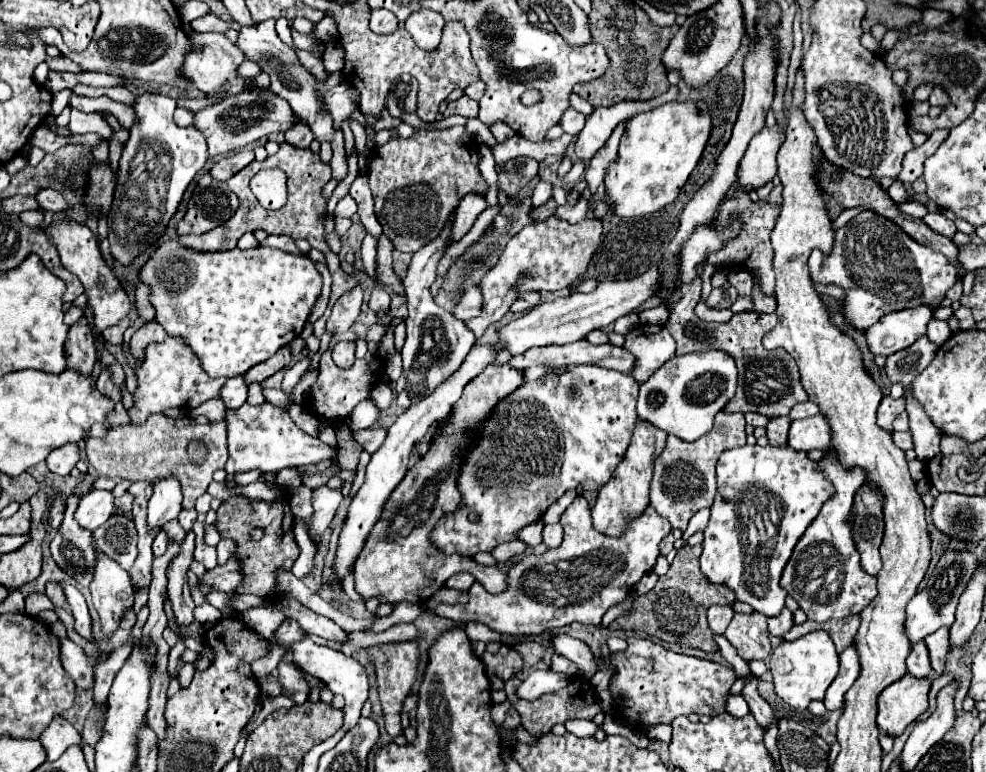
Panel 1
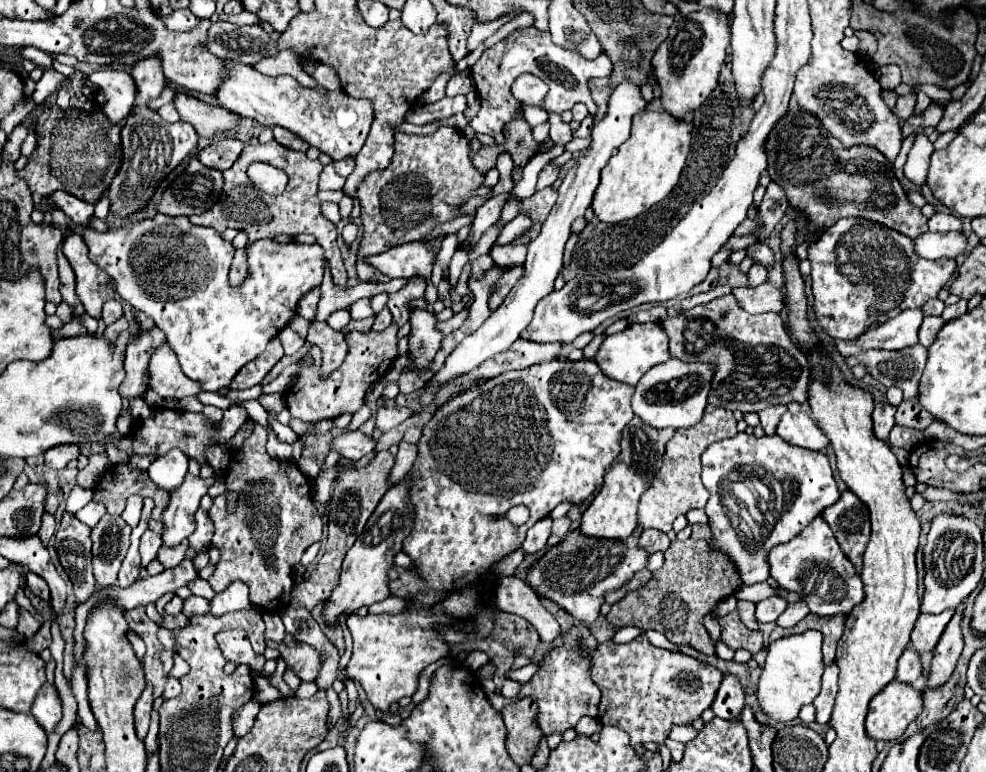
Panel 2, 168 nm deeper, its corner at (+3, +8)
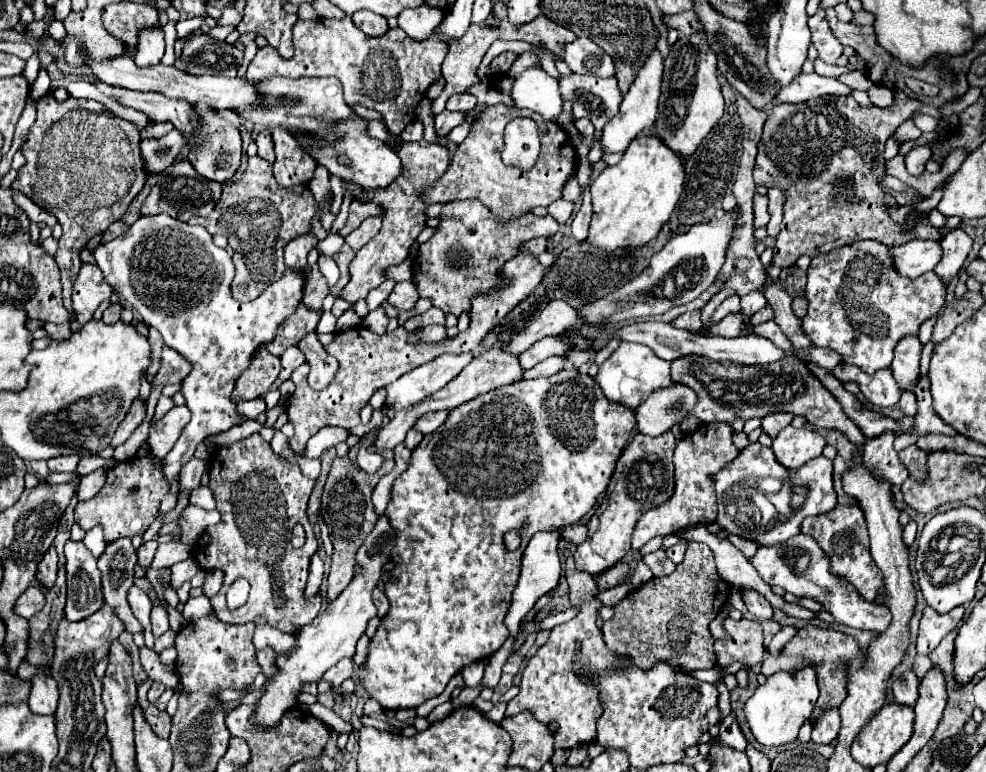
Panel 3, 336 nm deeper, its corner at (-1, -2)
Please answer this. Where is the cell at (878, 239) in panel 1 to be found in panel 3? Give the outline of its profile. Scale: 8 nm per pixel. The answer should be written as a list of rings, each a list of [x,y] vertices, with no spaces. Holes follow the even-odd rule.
[[[871,239],[857,241],[853,245],[849,243],[813,257],[807,273],[809,281],[805,289],[805,299],[809,301],[809,311],[803,317],[803,331],[809,335],[813,345],[835,349],[843,357],[843,363],[857,365],[867,373],[873,373],[881,367],[889,367],[897,339],[901,339],[901,335],[917,333],[919,325],[925,319],[941,313],[941,309],[945,307],[947,287],[935,271],[929,271],[917,279],[901,277],[893,265],[891,249]]]

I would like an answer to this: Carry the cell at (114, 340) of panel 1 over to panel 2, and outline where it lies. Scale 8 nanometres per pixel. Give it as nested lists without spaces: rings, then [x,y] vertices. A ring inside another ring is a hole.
[[[111,299],[111,301],[107,301],[107,303],[103,305],[103,321],[105,321],[105,325],[111,325],[111,323],[117,321],[121,315],[123,315],[123,309],[121,309],[121,303],[119,303],[119,301]]]

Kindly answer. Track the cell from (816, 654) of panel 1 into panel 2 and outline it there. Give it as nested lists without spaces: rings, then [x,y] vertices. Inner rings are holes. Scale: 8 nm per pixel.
[[[807,631],[801,635],[791,635],[775,641],[767,649],[767,659],[757,683],[757,701],[761,711],[777,721],[789,723],[799,715],[803,705],[809,705],[819,689],[823,675],[823,655],[821,655],[821,633]]]

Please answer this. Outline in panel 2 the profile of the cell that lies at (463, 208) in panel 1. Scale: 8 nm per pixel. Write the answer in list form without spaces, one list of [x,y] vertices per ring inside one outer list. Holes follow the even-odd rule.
[[[411,241],[405,245],[393,247],[381,255],[369,257],[369,263],[373,263],[373,267],[377,267],[389,279],[413,277],[413,275],[421,275],[429,279],[433,259],[435,259],[435,253],[429,249],[427,243]]]

